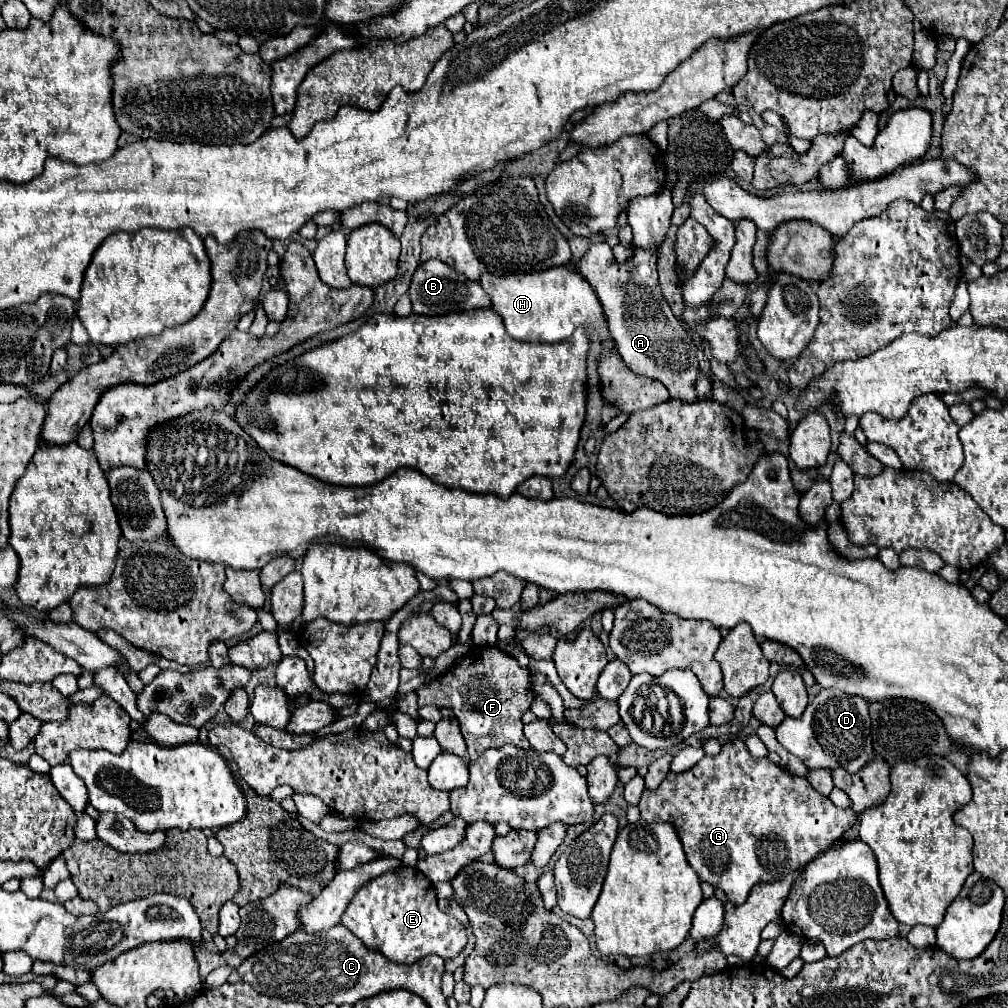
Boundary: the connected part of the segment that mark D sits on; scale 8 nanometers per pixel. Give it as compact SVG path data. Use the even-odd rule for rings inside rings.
M822 690L804 710L800 718L790 718L776 728L776 738L778 742L796 758L800 758L808 770L816 768L844 768L850 774L856 774L868 760L872 758L872 724L868 716L868 702L862 700L860 696L846 696L844 692L834 692L834 690Z

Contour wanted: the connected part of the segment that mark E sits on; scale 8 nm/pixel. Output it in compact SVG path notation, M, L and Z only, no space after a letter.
M400 866L392 872L386 872L378 878L374 878L372 884L366 884L364 888L360 888L360 892L356 892L354 900L350 902L350 906L344 912L342 924L356 938L360 938L366 944L366 948L378 950L388 960L400 962L400 964L412 964L428 954L438 954L444 960L448 960L448 958L458 956L466 944L466 928L456 918L438 910L434 886L430 884L430 880L426 880L426 876L422 876L422 872L418 872L412 866Z

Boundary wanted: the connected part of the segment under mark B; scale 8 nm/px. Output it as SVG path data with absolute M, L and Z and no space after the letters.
M426 260L416 268L416 272L412 276L412 282L410 282L408 296L412 300L412 310L416 314L424 314L424 316L466 312L466 310L490 306L490 296L482 290L482 286L478 282L468 280L462 274L456 274L442 260Z

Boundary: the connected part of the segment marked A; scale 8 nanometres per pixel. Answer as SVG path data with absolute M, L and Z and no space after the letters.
M598 242L582 258L578 272L592 284L596 296L600 298L610 334L616 342L622 362L638 376L662 382L672 398L694 402L698 378L696 344L684 330L684 324L672 314L668 302L660 292L656 262L656 250L636 248L636 254L630 262L618 264L608 244Z

